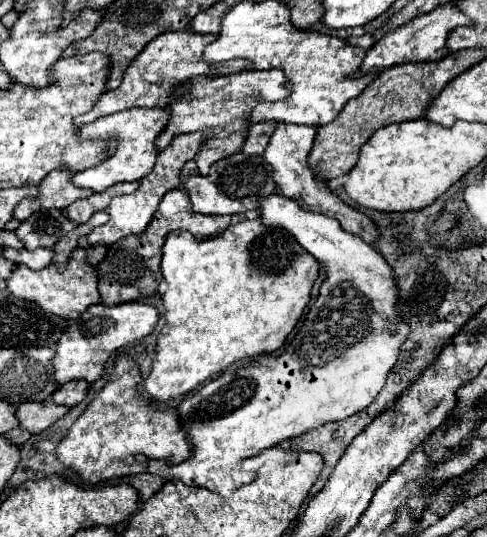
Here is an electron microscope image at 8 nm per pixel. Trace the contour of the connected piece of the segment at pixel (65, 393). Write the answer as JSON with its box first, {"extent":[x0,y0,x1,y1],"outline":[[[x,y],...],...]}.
{"extent":[53,380,89,406],"outline":[[[71,380],[67,382],[65,386],[61,386],[55,394],[53,394],[53,400],[57,404],[67,404],[67,406],[75,406],[79,404],[89,392],[89,382],[85,380]]]}

